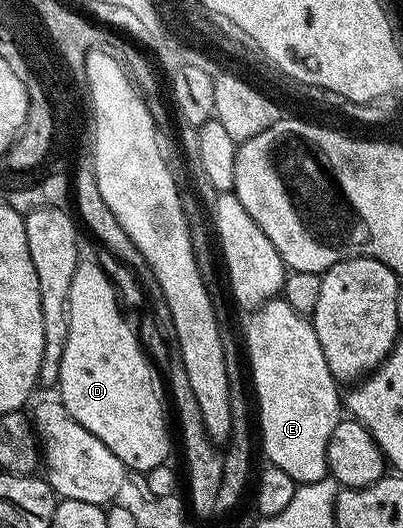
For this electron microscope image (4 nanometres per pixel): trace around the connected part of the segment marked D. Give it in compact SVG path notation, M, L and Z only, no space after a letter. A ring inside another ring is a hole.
M82 260L71 279L69 330L63 347L59 400L80 424L91 431L125 465L143 475L169 458L165 409L153 382L153 369L131 326L117 306L109 277L93 261Z

